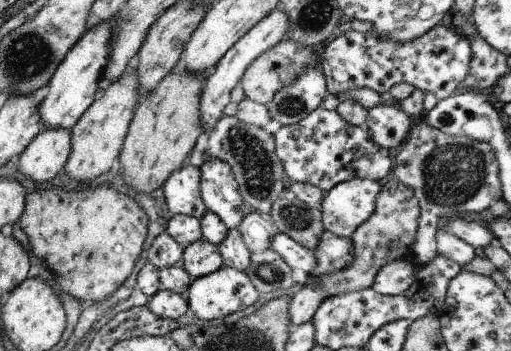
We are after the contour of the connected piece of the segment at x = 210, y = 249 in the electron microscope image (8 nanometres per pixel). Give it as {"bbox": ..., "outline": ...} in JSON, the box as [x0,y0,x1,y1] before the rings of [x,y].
{"bbox":[180,239,223,281],"outline":[[[202,239],[183,247],[180,265],[190,276],[191,281],[206,276],[223,266],[217,245]]]}

